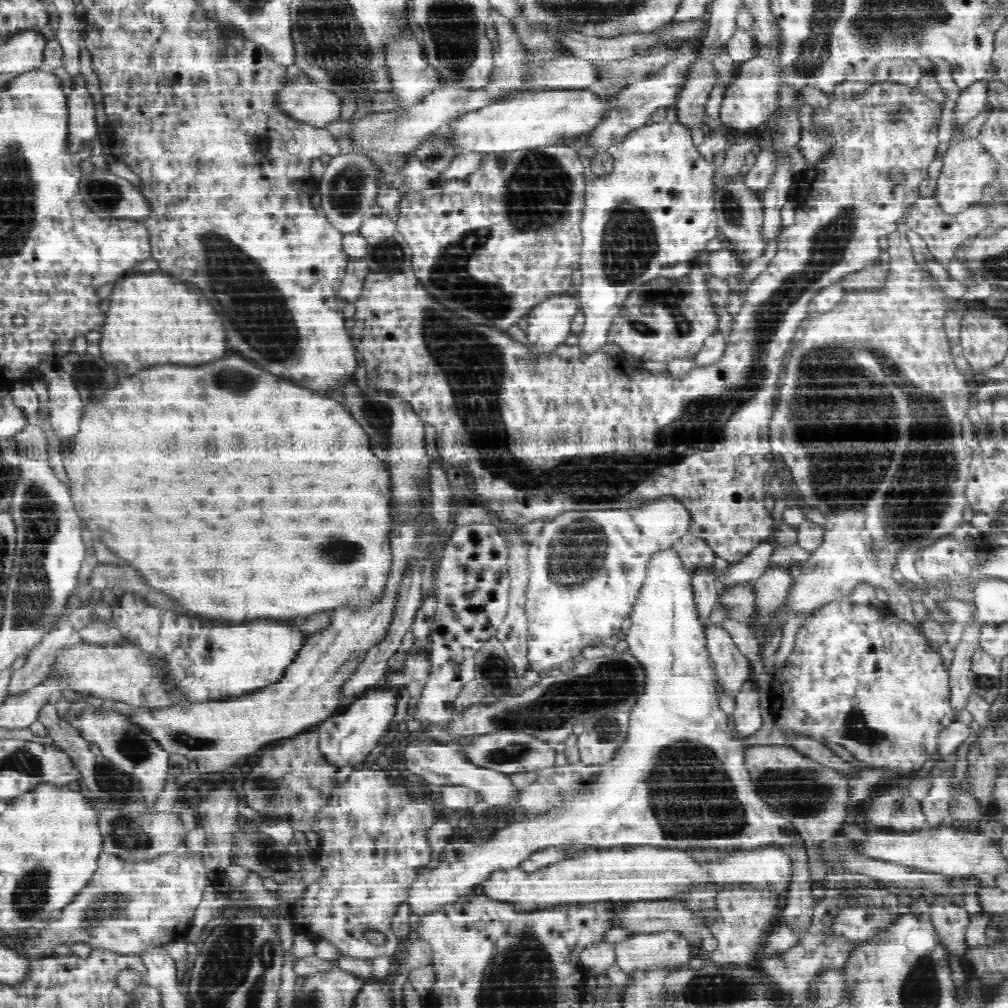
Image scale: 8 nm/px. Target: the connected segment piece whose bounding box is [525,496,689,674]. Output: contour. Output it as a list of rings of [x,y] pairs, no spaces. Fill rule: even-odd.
[[[668,496],[636,508],[568,509],[546,520],[540,534],[534,536],[529,552],[530,581],[525,608],[529,619],[527,659],[530,670],[544,674],[550,668],[556,670],[556,666],[568,666],[585,647],[618,634],[641,594],[654,556],[671,549],[674,541],[686,533],[688,523],[689,516],[683,505]]]

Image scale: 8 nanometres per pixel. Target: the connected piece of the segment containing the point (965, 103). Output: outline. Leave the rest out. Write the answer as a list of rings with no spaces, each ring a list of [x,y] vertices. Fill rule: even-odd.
[[[992,59],[986,69],[987,75],[961,92],[958,102],[957,128],[962,128],[966,122],[987,108],[989,105],[988,90],[990,90],[990,84],[997,80],[996,72],[998,69],[996,61]]]

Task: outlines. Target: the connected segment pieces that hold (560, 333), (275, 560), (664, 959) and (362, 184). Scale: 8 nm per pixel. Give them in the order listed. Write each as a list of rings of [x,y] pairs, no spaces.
[[[558,292],[548,296],[528,313],[525,330],[527,358],[531,362],[552,356],[571,334],[571,322],[580,312],[578,296]]]
[[[228,356],[212,364],[188,368],[188,366],[164,366],[150,368],[140,376],[134,376],[114,388],[102,404],[85,407],[81,416],[80,432],[74,436],[74,444],[63,465],[70,474],[70,492],[78,514],[86,518],[92,530],[100,532],[106,544],[114,544],[136,568],[144,572],[148,582],[160,590],[166,590],[186,608],[196,612],[226,616],[232,620],[252,620],[260,616],[268,618],[294,618],[316,612],[328,612],[336,608],[356,611],[368,609],[382,603],[391,580],[394,551],[392,551],[392,530],[394,530],[394,482],[390,464],[376,458],[370,450],[370,436],[362,428],[350,410],[316,392],[304,388],[292,380],[280,378],[264,370],[248,358]]]
[[[675,930],[633,934],[626,940],[618,942],[616,946],[616,962],[627,975],[632,975],[634,972],[645,973],[654,968],[673,970],[680,966],[687,966],[695,959],[690,941]]]
[[[349,153],[342,157],[334,157],[324,166],[319,180],[321,206],[328,220],[343,233],[356,232],[369,215],[369,208],[376,205],[375,192],[378,190],[374,173],[374,165],[364,153]]]

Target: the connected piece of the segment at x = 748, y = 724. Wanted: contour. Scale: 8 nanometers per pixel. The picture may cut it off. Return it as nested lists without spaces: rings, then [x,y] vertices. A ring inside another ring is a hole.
[[[750,680],[744,683],[736,694],[736,706],[730,722],[737,736],[741,738],[752,736],[762,728],[758,691]]]

